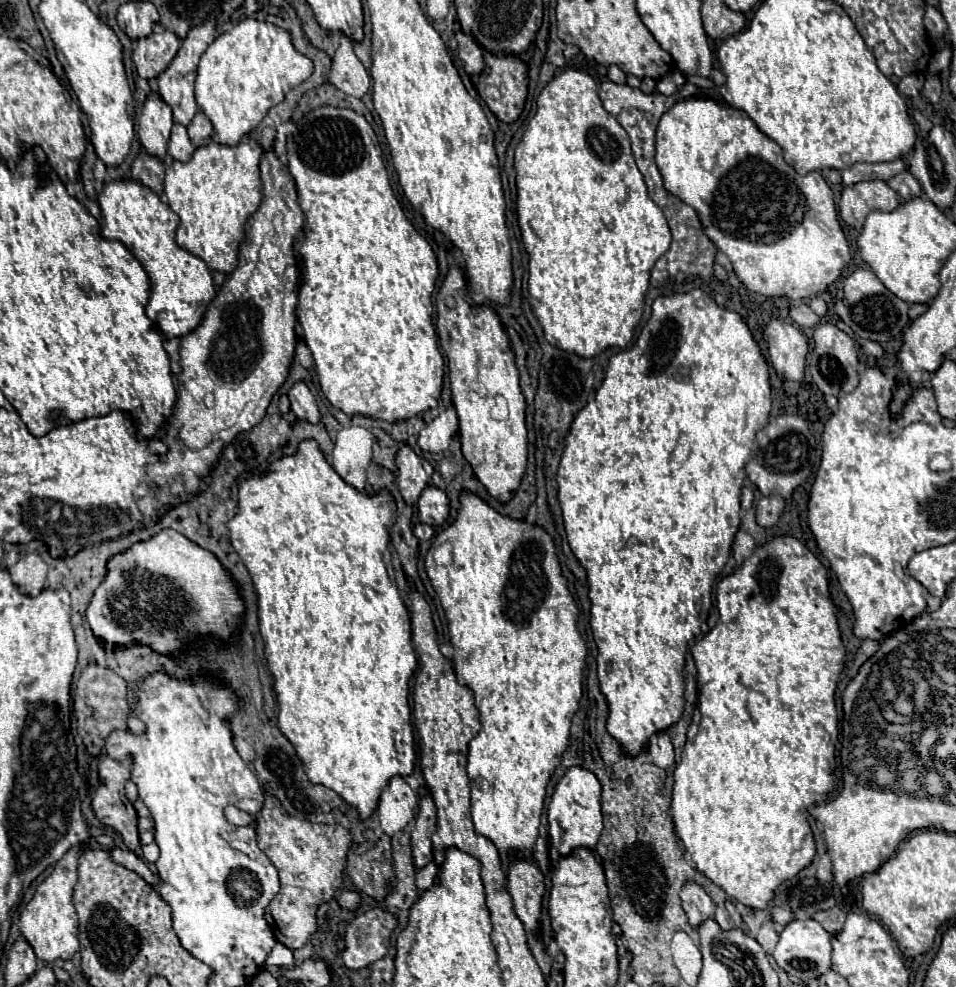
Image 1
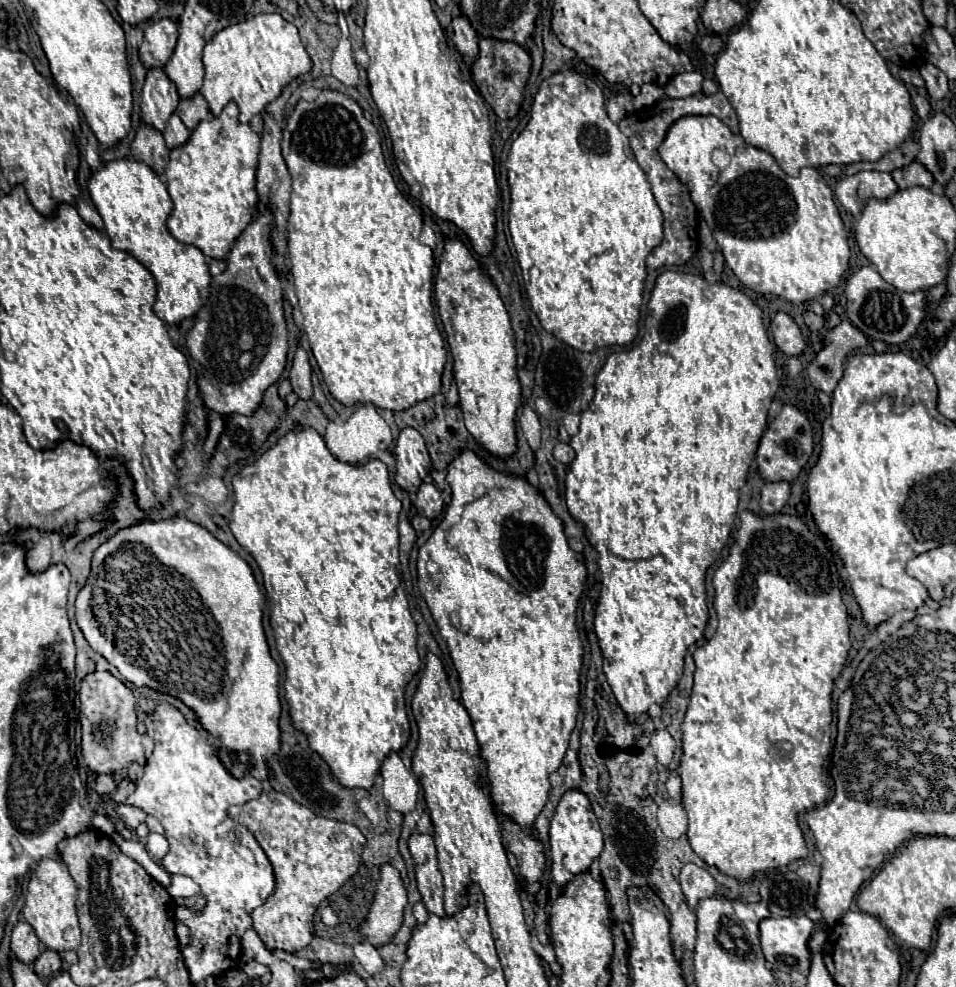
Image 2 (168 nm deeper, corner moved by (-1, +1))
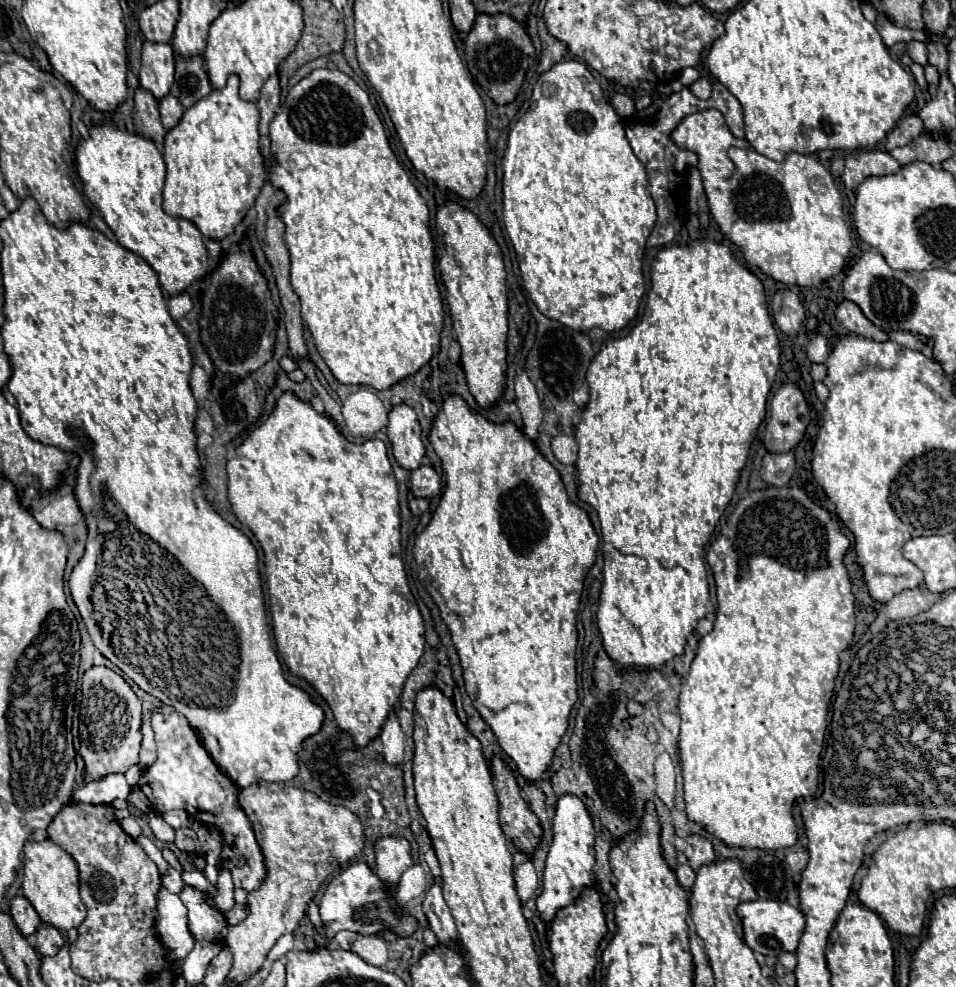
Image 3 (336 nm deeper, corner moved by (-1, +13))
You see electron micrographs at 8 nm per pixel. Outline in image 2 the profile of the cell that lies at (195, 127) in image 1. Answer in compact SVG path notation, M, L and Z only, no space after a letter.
M195 94L193 98L179 102L177 116L183 120L183 124L185 124L189 130L193 130L199 122L209 120L209 118L211 118L211 112L209 112L209 106L207 106L205 98L203 98L201 94Z

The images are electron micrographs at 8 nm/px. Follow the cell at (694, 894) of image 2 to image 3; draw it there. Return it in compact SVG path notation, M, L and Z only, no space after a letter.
M695 834L695 836L687 836L685 842L687 842L685 856L689 858L689 862L695 870L699 870L703 864L711 864L711 860L715 860L715 850L713 850L711 840Z

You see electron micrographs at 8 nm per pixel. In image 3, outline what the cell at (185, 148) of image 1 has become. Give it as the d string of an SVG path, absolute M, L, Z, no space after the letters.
M167 94L167 96L163 96L163 98L159 100L159 112L161 112L163 128L169 130L169 128L173 128L173 126L181 120L181 116L183 116L183 106L179 104L179 100L177 100L175 96Z

